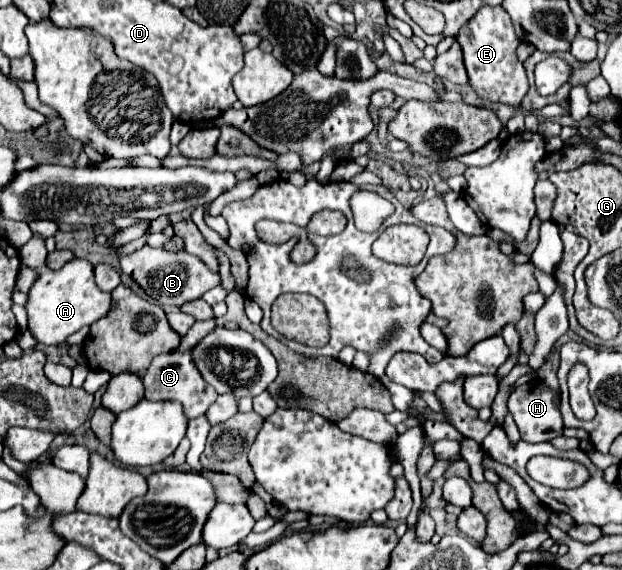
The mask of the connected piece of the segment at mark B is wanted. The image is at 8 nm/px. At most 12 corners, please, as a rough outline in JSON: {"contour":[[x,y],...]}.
{"contour":[[144,244],[120,268],[162,306],[220,284],[198,256]]}

